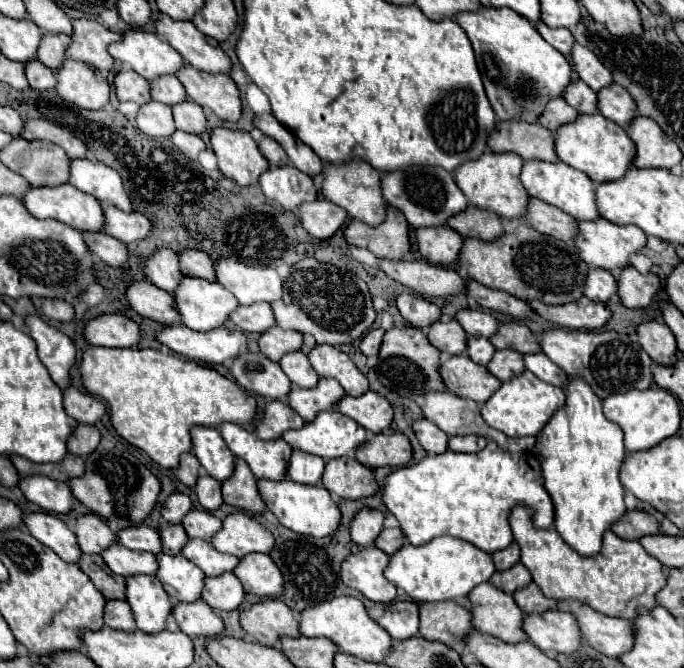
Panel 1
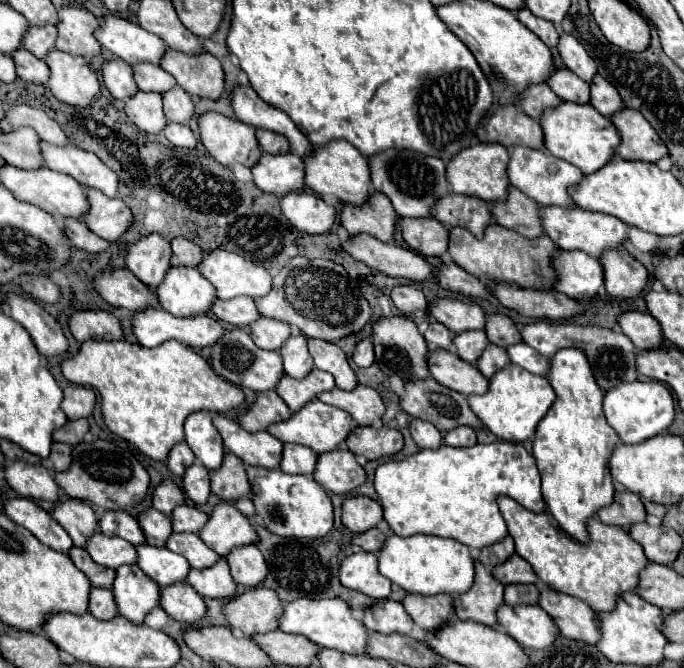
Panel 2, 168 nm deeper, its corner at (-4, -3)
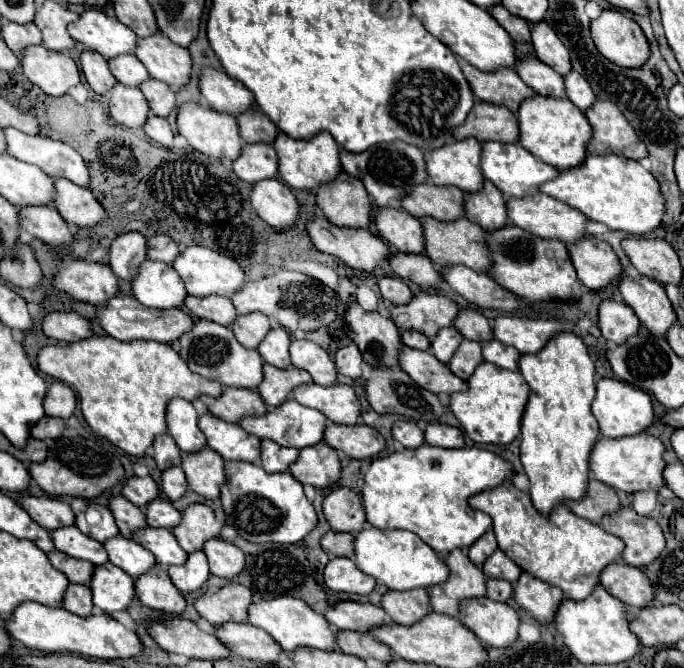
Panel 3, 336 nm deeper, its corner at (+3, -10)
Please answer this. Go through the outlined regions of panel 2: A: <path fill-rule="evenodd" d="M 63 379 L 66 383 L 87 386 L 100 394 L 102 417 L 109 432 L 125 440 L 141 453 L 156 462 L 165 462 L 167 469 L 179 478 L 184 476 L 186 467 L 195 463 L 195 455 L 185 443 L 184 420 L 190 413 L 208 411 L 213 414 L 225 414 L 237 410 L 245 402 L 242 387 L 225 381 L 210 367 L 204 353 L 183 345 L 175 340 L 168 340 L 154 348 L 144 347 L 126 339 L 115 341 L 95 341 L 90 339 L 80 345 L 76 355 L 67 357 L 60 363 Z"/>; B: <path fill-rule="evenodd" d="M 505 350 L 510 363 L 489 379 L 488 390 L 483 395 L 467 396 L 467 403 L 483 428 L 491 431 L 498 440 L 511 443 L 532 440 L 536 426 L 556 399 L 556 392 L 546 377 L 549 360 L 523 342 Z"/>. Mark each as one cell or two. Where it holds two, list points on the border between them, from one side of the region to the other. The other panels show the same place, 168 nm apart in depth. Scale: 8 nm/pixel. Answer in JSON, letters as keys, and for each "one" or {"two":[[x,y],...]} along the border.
{"A":{"two":[[184,441],[181,440],[169,450],[165,461]]},"B":{"two":[[510,362],[522,366],[535,374],[545,376]]}}

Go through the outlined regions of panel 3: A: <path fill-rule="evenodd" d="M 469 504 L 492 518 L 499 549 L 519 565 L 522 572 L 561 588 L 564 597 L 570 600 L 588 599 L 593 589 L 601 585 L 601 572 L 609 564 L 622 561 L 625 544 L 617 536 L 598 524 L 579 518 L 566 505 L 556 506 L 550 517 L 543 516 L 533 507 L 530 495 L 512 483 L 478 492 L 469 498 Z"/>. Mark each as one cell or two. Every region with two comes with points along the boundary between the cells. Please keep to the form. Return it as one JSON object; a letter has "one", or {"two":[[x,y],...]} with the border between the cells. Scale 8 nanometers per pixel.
{"A":"one"}

